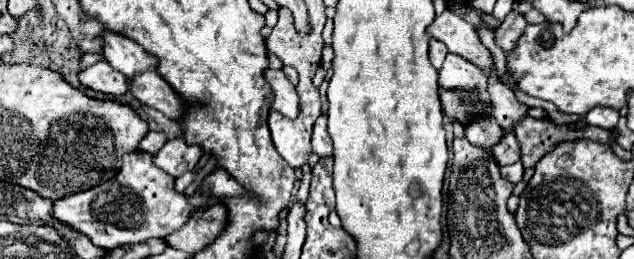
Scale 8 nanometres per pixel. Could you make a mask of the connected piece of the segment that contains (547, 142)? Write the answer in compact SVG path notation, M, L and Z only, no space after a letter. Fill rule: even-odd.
M526 116L522 122L514 126L514 134L520 142L522 148L522 164L526 168L534 166L544 154L548 154L556 144L564 140L578 140L578 138L588 138L600 144L614 144L610 140L610 130L600 128L600 126L584 126L584 128L570 128L570 126L556 126L554 122L544 122Z

